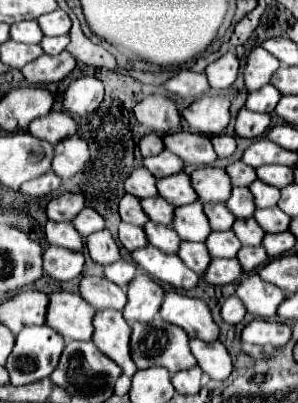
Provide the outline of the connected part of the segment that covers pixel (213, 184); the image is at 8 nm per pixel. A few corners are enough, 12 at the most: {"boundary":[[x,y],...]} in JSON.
{"boundary":[[197,168],[191,184],[203,204],[227,202],[223,168]]}

